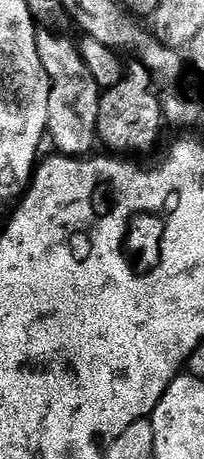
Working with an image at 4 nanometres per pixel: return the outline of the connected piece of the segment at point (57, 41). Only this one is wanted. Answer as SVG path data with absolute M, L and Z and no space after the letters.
M41 30L37 33L39 58L47 70L47 78L51 82L51 102L49 103L48 139L58 153L63 156L85 158L98 147L97 123L99 122L99 102L102 89L91 78L91 70L81 57L81 49L72 44L65 36L60 36L57 30Z

